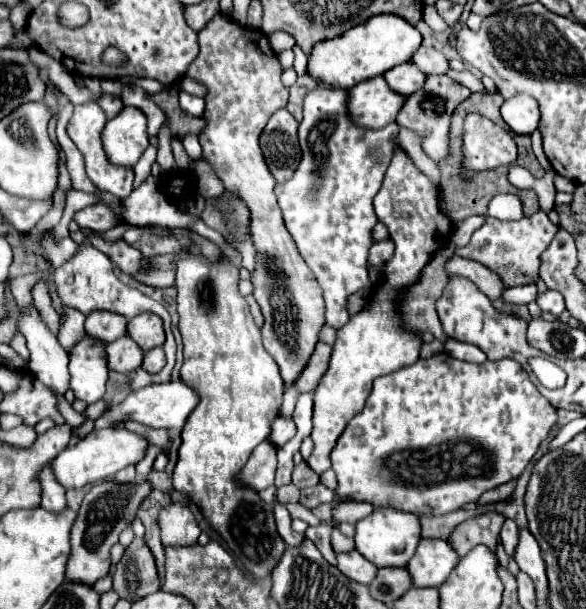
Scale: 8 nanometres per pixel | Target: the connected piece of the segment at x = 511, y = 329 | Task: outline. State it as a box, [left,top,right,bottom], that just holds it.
[437,278,543,368]

